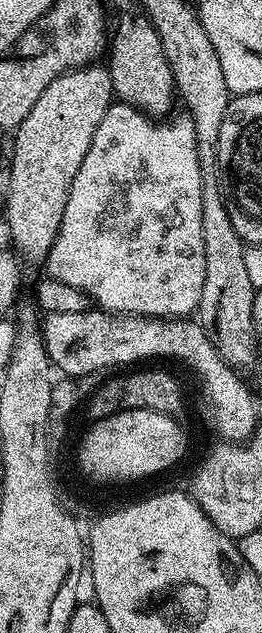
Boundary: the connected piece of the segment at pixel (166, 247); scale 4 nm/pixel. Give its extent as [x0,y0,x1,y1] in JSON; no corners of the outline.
[47,100,206,320]

